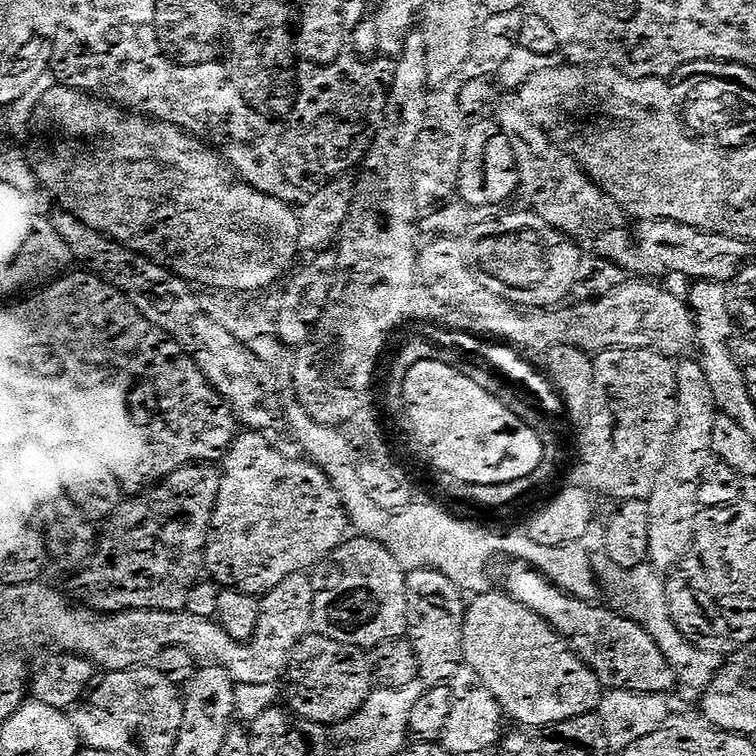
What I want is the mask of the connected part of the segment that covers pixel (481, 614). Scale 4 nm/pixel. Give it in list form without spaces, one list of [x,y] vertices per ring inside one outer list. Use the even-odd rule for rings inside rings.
[[[503,591],[484,592],[476,601],[467,605],[462,630],[462,660],[478,674],[478,678],[498,698],[500,707],[520,724],[536,728],[539,724],[551,726],[558,720],[591,713],[599,705],[602,695],[600,680],[588,665],[572,651],[572,645],[558,635],[534,610],[522,606]]]

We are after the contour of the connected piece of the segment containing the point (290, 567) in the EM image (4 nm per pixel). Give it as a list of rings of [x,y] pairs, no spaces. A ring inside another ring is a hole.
[[[244,430],[233,440],[222,457],[220,489],[212,507],[212,523],[204,542],[202,561],[220,588],[234,588],[257,598],[281,584],[295,572],[308,570],[315,560],[323,561],[346,539],[350,525],[342,498],[323,470],[307,458],[299,460],[275,448],[260,430]]]

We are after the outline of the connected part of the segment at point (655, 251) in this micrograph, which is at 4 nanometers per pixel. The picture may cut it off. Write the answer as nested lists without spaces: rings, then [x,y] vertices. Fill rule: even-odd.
[[[640,220],[634,228],[634,243],[643,259],[653,260],[668,272],[689,276],[689,281],[730,282],[736,271],[749,263],[753,245],[737,236],[708,232],[705,228],[686,226],[677,220]]]

